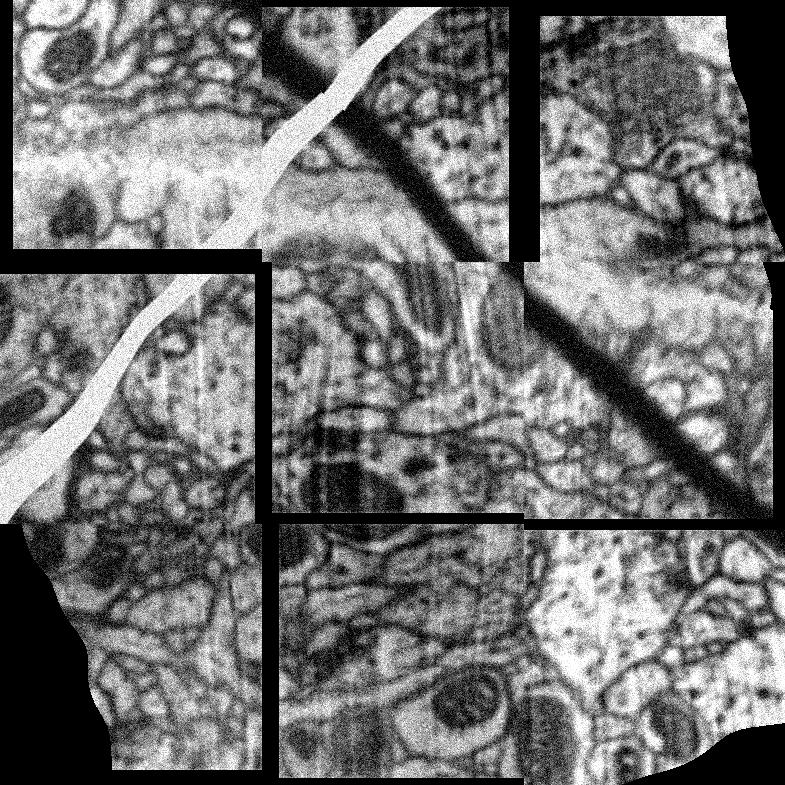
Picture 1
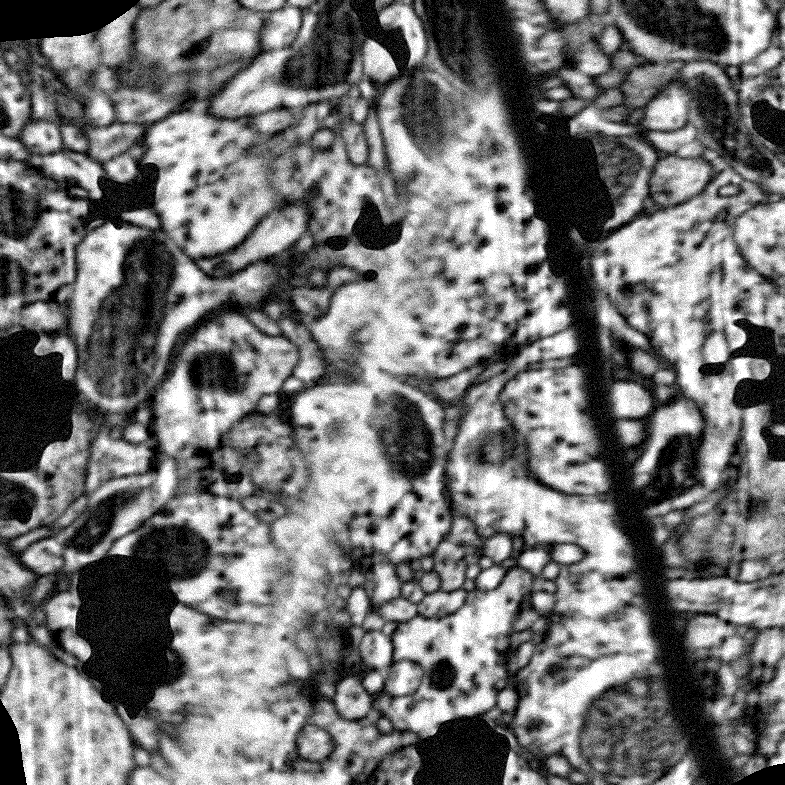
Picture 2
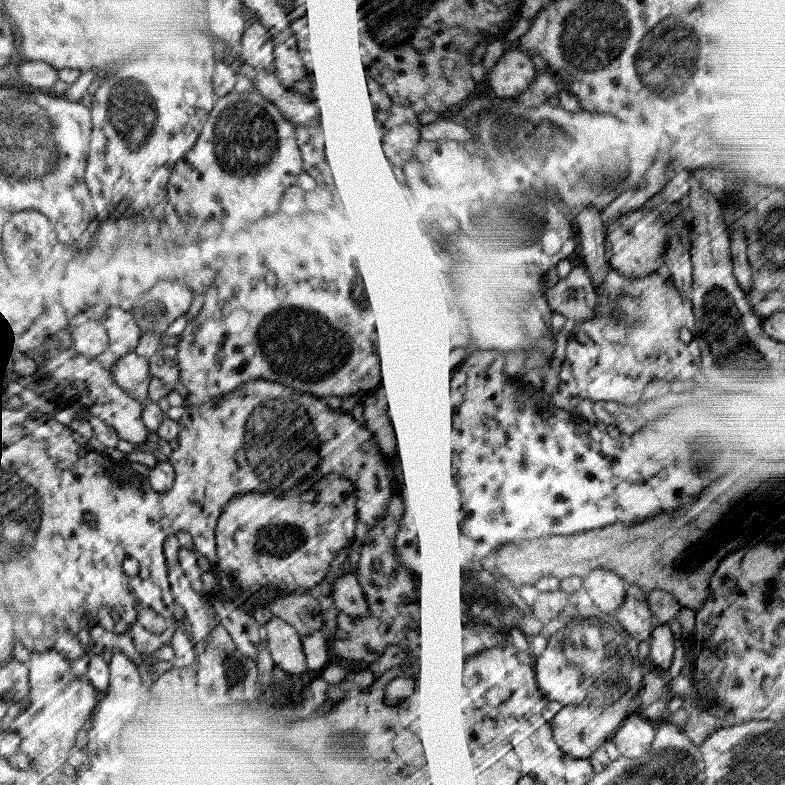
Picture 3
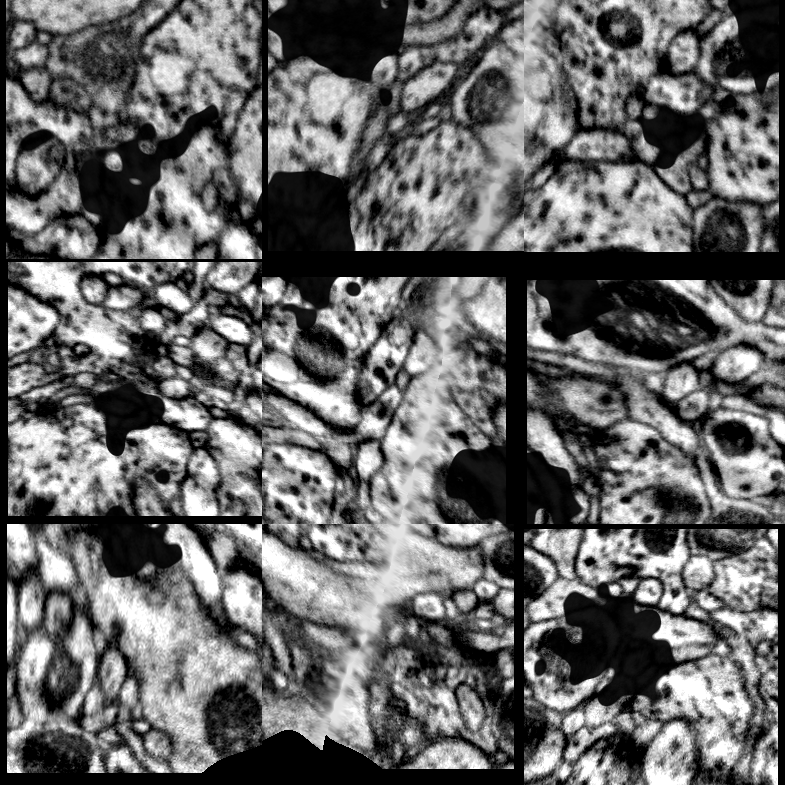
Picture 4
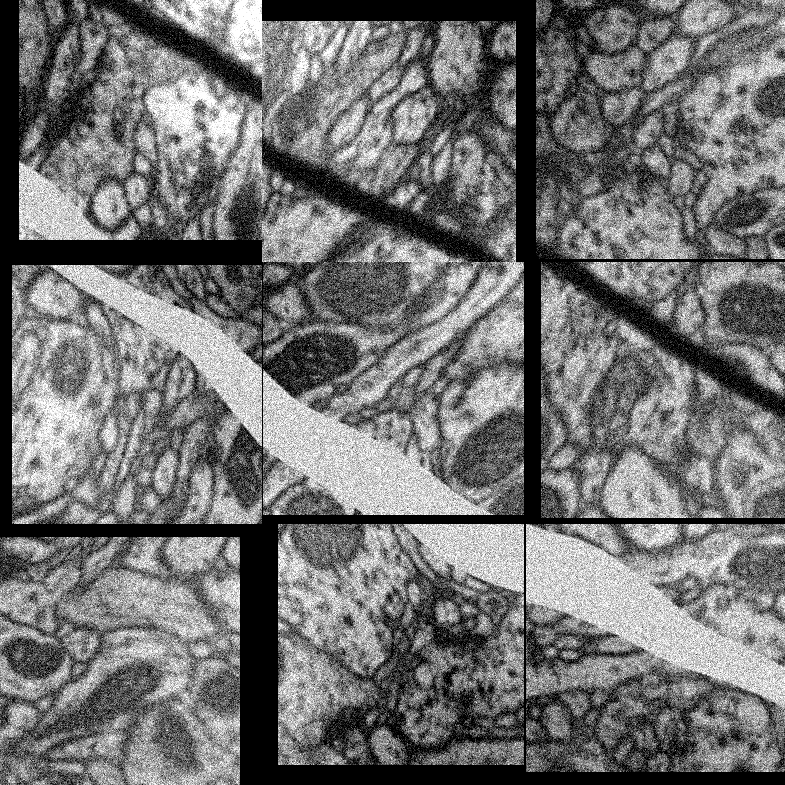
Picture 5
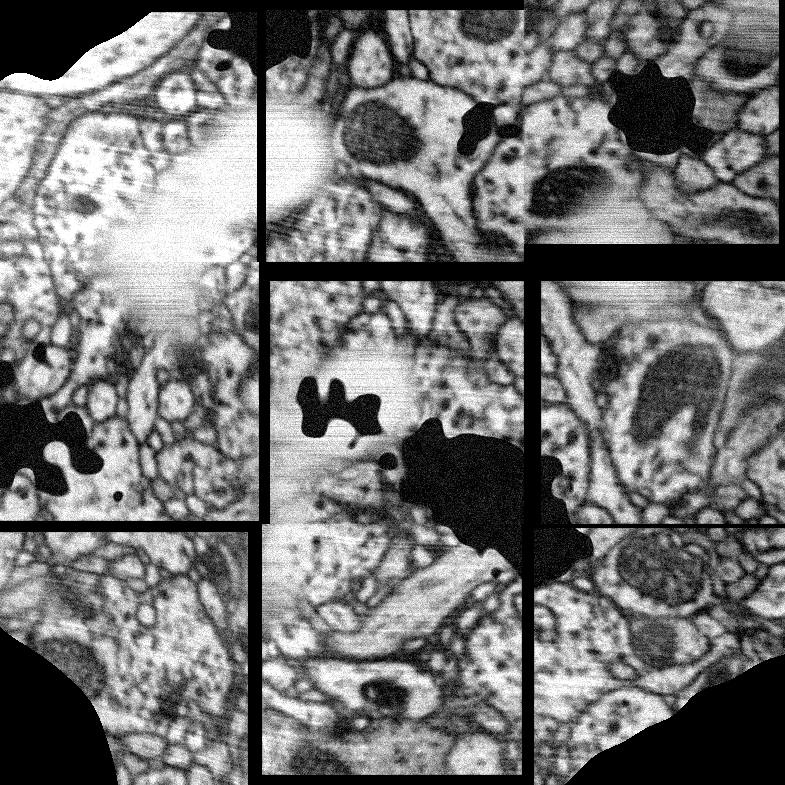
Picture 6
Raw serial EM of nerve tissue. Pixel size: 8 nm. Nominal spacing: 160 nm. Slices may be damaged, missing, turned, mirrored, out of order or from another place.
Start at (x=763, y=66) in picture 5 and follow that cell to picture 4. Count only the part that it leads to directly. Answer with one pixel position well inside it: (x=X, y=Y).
(x=760, y=149)

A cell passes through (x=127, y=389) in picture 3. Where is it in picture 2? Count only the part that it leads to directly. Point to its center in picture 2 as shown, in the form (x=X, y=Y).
(x=439, y=605)

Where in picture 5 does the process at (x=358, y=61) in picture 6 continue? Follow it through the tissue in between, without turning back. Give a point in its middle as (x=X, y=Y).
(x=509, y=39)

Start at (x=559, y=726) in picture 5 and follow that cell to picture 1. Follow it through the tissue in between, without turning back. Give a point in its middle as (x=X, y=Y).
(x=189, y=605)

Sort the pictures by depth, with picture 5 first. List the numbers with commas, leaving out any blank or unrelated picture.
5, 1, 4, 6, 2, 3

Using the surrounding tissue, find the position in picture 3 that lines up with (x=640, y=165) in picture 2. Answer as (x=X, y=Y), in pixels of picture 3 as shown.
(x=597, y=712)

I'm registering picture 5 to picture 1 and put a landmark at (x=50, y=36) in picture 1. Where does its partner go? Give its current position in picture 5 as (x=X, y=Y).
(x=2, y=675)

